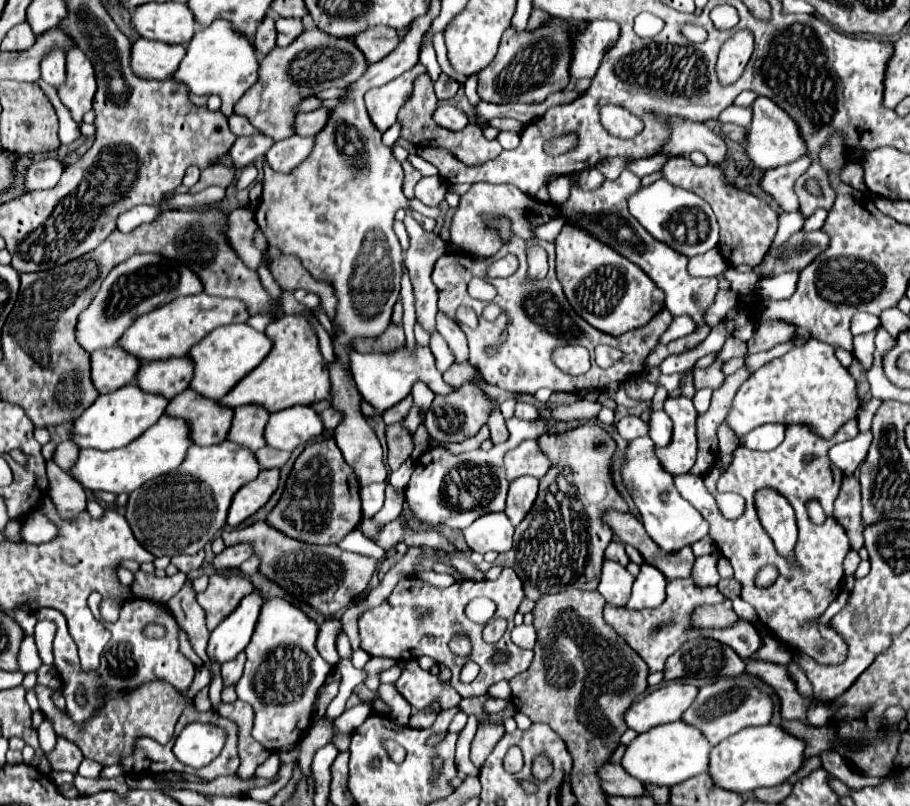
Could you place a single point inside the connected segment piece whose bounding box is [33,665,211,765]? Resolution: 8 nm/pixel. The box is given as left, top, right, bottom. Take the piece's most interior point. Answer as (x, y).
(152, 710)

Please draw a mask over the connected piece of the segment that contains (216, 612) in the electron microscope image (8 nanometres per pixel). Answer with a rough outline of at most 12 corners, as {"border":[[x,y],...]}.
{"border":[[217,573],[197,595],[211,632],[253,589],[241,573]]}

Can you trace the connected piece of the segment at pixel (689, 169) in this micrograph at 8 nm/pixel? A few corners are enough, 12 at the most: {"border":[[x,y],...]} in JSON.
{"border":[[671,157],[669,183],[711,205],[727,265],[761,263],[779,227],[719,165]]}

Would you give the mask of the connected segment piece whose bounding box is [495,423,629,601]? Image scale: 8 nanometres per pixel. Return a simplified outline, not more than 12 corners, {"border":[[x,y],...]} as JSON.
{"border":[[539,437],[553,467],[497,557],[525,595],[597,589],[613,437]]}

